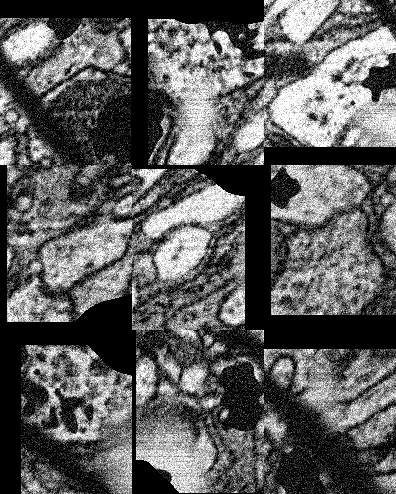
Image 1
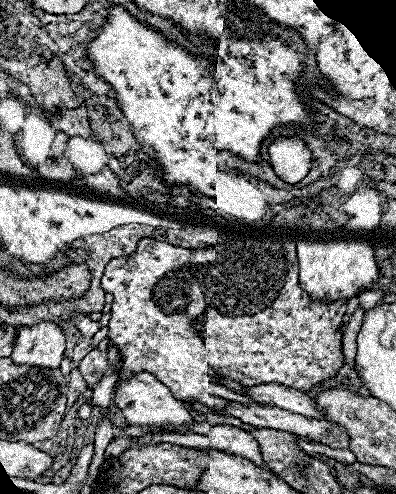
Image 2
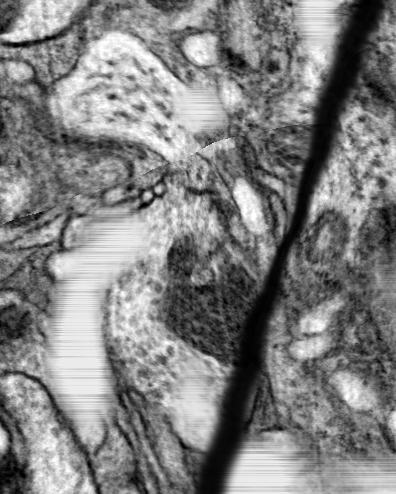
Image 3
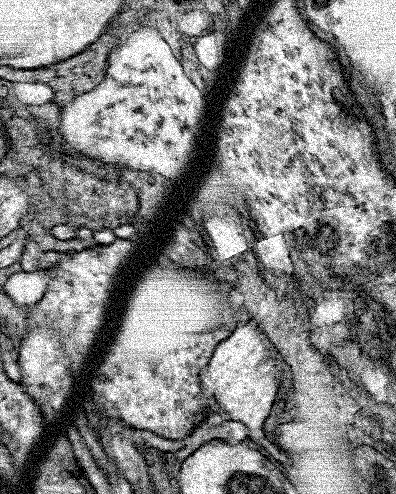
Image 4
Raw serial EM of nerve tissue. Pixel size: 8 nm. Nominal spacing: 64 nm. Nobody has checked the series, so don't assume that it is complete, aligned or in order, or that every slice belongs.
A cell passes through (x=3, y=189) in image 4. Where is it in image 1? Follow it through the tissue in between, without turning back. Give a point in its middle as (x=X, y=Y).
(x=140, y=381)

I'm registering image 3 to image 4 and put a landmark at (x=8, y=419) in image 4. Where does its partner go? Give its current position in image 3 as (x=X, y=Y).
(x=21, y=405)

